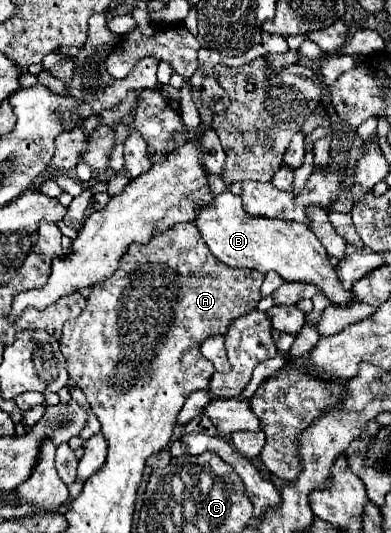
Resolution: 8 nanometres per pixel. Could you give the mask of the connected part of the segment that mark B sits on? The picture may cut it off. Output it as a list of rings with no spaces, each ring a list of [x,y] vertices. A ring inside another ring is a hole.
[[[230,192],[218,194],[212,204],[204,206],[196,216],[196,226],[210,248],[210,252],[224,264],[234,268],[250,268],[262,274],[274,270],[284,282],[306,282],[316,288],[334,304],[348,306],[354,298],[352,290],[344,290],[336,268],[330,264],[324,246],[314,238],[312,230],[304,224],[284,222],[284,220],[268,220],[268,218],[248,218],[244,214],[240,198]]]

